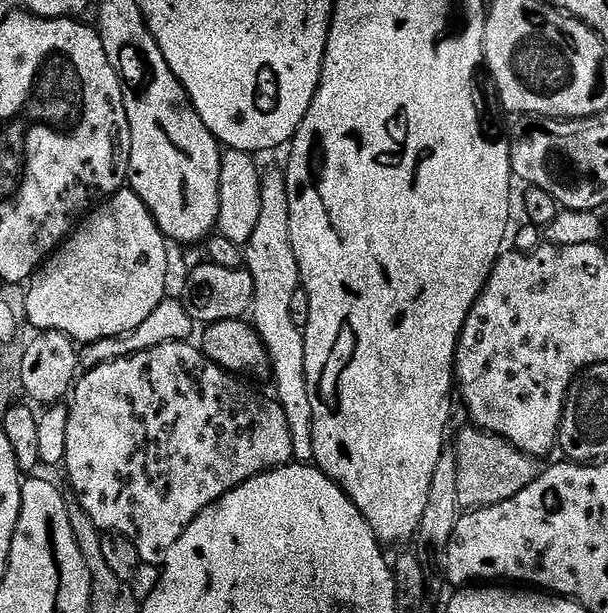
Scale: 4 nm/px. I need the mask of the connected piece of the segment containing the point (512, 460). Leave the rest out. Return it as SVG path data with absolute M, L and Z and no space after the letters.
M477 427L469 428L459 431L456 448L458 504L463 510L473 511L504 503L520 495L524 487L537 479L540 465L530 454L520 451L495 433L487 433Z

